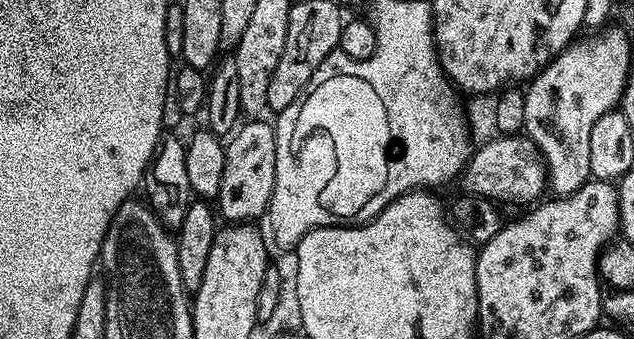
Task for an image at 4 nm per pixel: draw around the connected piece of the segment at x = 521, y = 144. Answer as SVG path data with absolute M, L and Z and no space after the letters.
M522 134L499 135L472 152L471 160L460 174L460 183L462 192L479 194L491 200L533 203L542 198L543 191L546 192L547 168L539 149L529 137Z

